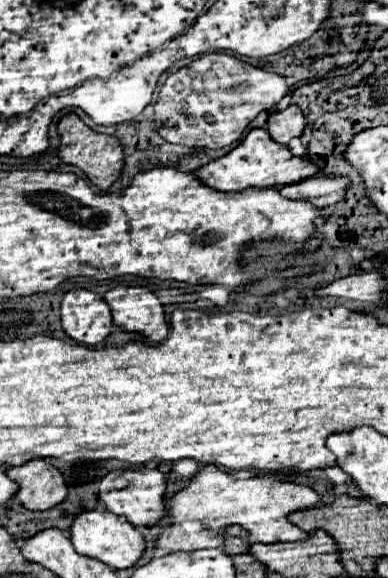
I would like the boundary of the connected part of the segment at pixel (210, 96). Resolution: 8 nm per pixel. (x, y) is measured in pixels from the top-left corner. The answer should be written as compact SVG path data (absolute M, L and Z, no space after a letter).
M212 52L192 60L164 82L156 110L158 134L166 142L190 148L224 148L242 138L244 128L264 110L270 110L290 92L286 78L250 66L224 52Z

